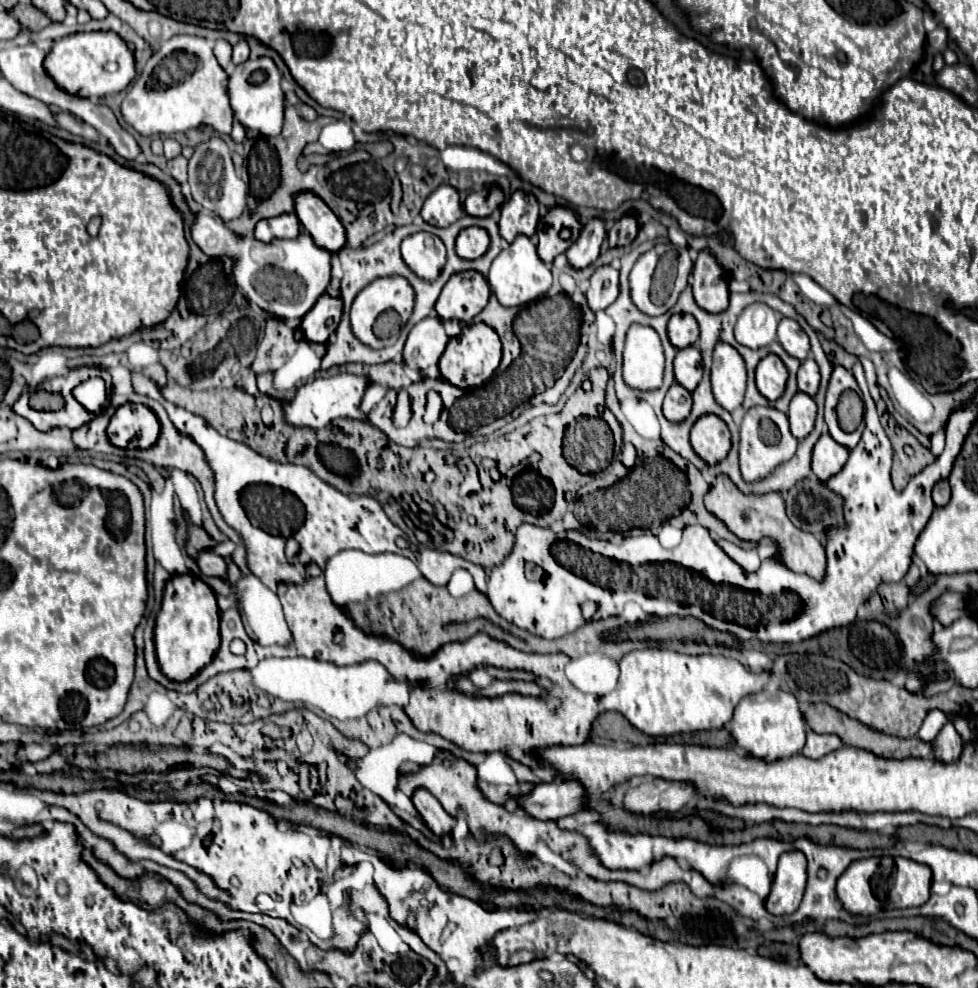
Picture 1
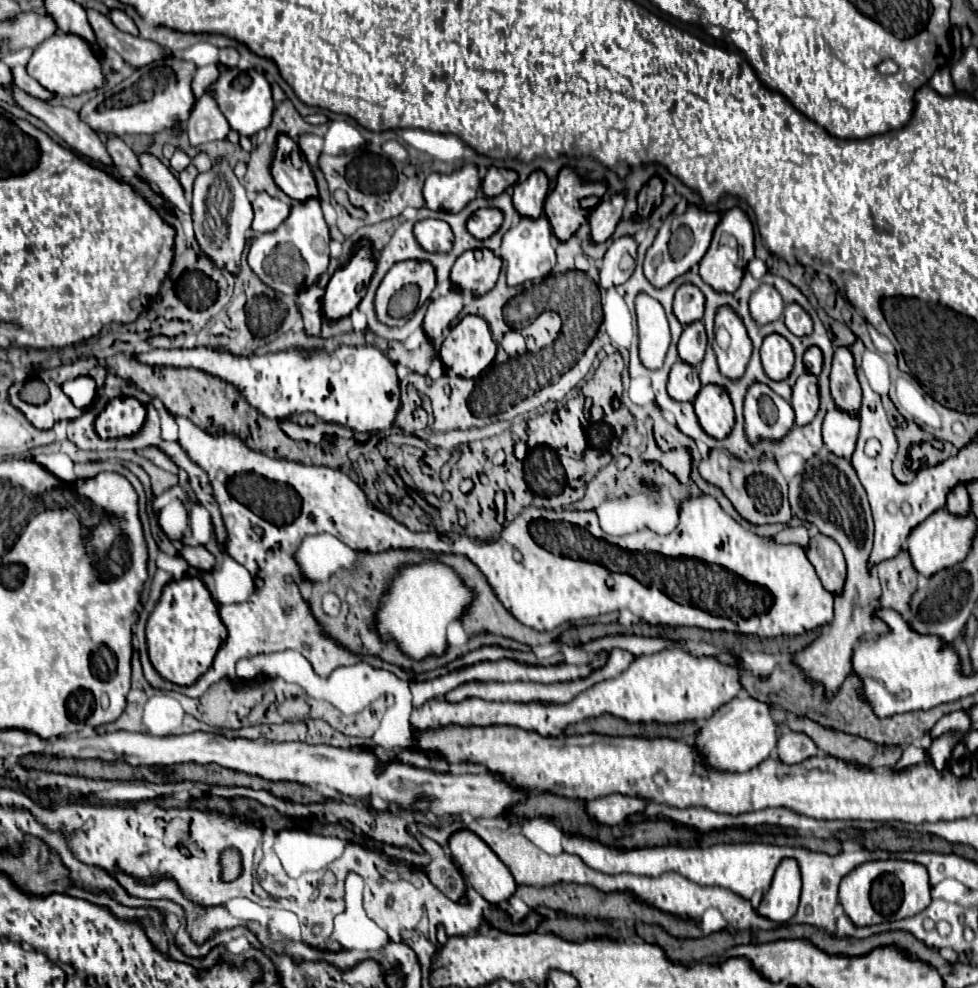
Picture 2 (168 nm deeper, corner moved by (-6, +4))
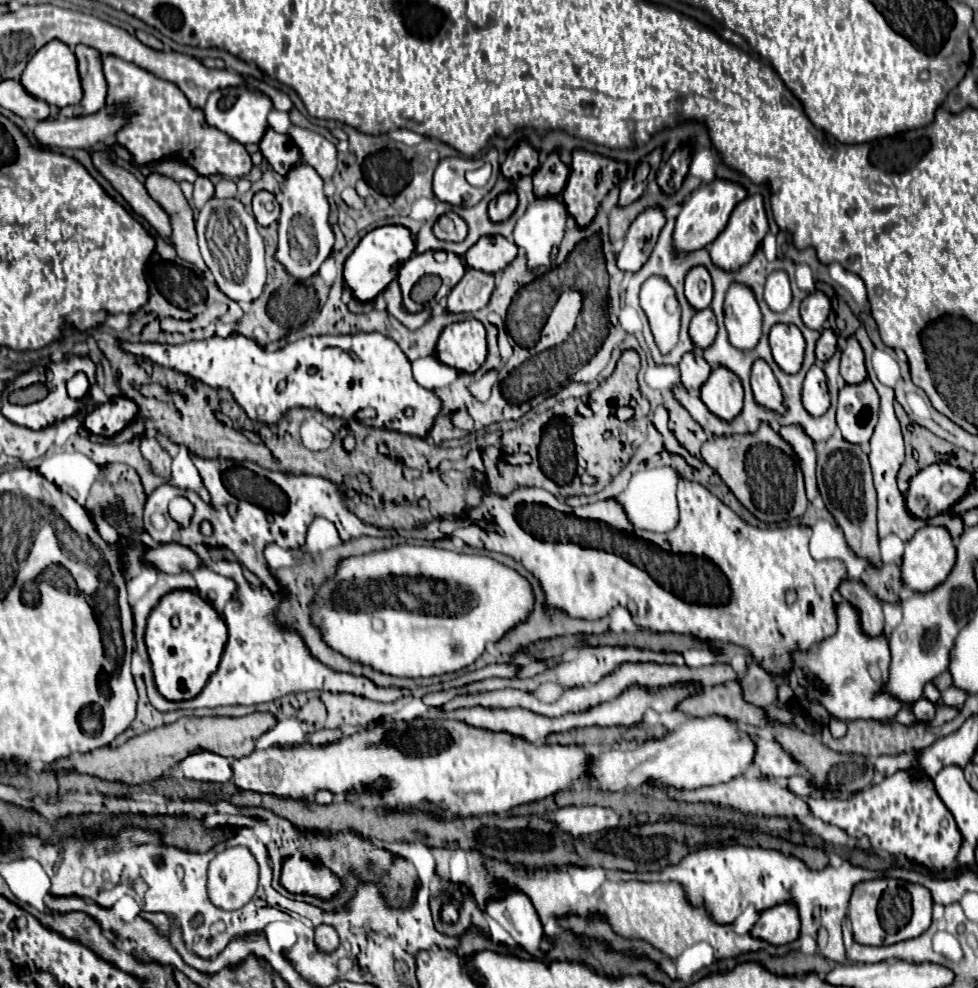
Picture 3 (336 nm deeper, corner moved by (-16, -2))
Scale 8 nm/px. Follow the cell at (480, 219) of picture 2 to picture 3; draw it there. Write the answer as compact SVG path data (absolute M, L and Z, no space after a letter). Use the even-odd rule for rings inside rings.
M514 191L500 193L500 195L498 195L496 199L492 199L490 205L488 205L490 219L492 219L494 223L498 223L498 221L506 221L506 219L512 215L512 211L516 209L516 203L518 203L518 197L516 197Z

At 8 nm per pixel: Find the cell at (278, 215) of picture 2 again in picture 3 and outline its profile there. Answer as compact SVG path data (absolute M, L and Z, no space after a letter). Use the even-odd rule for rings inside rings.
M258 191L254 197L252 197L252 211L254 211L254 217L260 225L268 227L270 223L274 223L280 215L280 205L276 203L274 195L268 193L268 191Z

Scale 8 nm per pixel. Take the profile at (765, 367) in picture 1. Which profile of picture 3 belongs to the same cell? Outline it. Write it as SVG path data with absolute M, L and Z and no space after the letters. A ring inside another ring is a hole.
M776 323L770 329L770 347L784 373L798 373L804 357L804 337L796 325Z

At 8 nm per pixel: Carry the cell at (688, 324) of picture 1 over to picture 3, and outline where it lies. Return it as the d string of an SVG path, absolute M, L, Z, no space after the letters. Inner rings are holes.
M696 265L686 273L686 297L694 309L712 303L712 279L706 267Z

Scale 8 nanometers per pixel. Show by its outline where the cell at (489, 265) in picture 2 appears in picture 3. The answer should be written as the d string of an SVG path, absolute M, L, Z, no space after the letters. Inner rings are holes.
M494 235L494 237L480 237L464 255L466 263L470 267L476 267L480 271L500 271L504 269L518 253L516 243L508 241L506 237Z

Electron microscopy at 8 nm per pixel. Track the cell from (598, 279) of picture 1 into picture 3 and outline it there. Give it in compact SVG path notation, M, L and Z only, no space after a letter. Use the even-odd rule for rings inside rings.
M654 205L646 207L630 225L626 233L626 243L622 251L618 253L618 267L622 271L638 271L652 253L652 247L656 245L656 239L666 223L664 209Z

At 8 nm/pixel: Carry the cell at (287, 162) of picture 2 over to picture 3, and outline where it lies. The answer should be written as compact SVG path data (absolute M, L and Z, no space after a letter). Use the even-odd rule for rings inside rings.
M270 127L266 129L264 137L260 139L260 151L278 175L286 175L288 167L300 161L300 153L296 151L296 145L292 143L292 139L288 139L288 135L276 133Z

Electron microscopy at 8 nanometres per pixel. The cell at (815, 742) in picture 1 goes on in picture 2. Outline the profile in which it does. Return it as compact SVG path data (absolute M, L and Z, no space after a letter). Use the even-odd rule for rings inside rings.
M782 729L778 731L778 755L786 765L794 765L818 755L818 747L806 733Z

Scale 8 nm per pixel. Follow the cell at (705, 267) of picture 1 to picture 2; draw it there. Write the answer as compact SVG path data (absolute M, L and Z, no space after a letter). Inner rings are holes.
M738 207L730 209L726 215L722 215L720 223L714 229L714 237L710 243L710 249L700 261L700 277L704 283L708 283L718 293L734 293L740 287L740 281L744 277L746 265L754 259L754 231L752 223Z

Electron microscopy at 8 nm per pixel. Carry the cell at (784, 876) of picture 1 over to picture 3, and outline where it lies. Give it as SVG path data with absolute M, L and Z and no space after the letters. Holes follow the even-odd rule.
M788 903L772 907L772 911L762 911L756 925L750 931L752 937L768 941L774 947L796 941L798 933L800 933L800 919L796 915L796 907Z

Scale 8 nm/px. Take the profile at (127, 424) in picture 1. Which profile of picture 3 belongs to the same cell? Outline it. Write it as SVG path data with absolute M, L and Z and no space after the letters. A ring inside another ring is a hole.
M112 397L100 407L94 407L84 417L84 427L100 437L114 437L126 429L138 413L138 407L128 397Z

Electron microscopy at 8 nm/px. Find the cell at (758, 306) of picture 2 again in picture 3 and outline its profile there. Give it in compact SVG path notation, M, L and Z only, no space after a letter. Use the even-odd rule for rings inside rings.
M784 269L772 271L768 275L764 299L772 307L772 311L786 311L788 309L788 305L792 303L792 289L790 289L788 273Z

